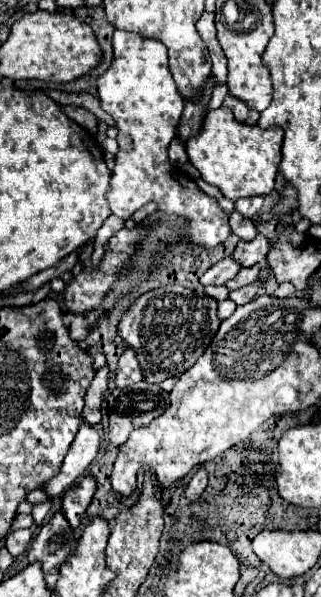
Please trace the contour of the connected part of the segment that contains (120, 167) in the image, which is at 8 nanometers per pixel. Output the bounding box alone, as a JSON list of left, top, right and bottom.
[98,31,232,247]

